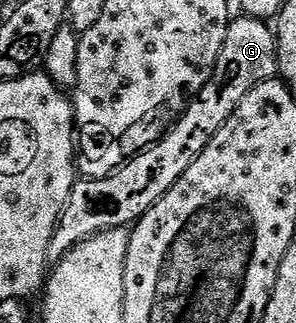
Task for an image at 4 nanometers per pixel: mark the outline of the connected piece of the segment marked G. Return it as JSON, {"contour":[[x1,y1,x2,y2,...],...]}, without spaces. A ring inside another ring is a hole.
{"contour":[[237,17,237,21,235,18,228,22,226,39,222,43,222,51,218,51,210,79,189,101,171,129,155,145,149,145,144,152,125,161,109,177,77,180,70,191,70,199,66,199,66,207,62,207,62,215,58,215,54,235,50,235,49,254,65,257,75,245,95,237,97,233,135,225,146,211,150,211,150,207,154,207,154,203,162,199,162,195,166,195,166,191,170,191,170,187,174,187,174,183,178,183,178,179,182,179,182,175,186,175,186,167,206,151,210,139,214,139,214,135,218,135,218,127,234,115,238,103,242,103,258,83,277,76,280,64,276,58,273,26,253,17]]}

